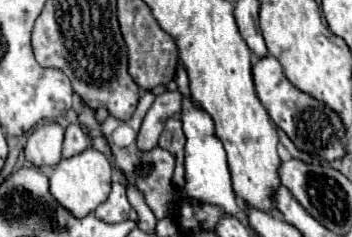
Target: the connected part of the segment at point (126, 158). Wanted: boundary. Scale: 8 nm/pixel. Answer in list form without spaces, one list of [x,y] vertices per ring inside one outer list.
[[[111,144],[111,150],[113,150],[113,166],[117,170],[123,170],[127,180],[133,182],[145,194],[145,200],[147,200],[149,208],[153,210],[155,218],[165,218],[171,212],[173,200],[175,200],[175,188],[171,182],[175,158],[159,146],[149,152],[139,152],[137,148],[117,148],[115,144]]]

